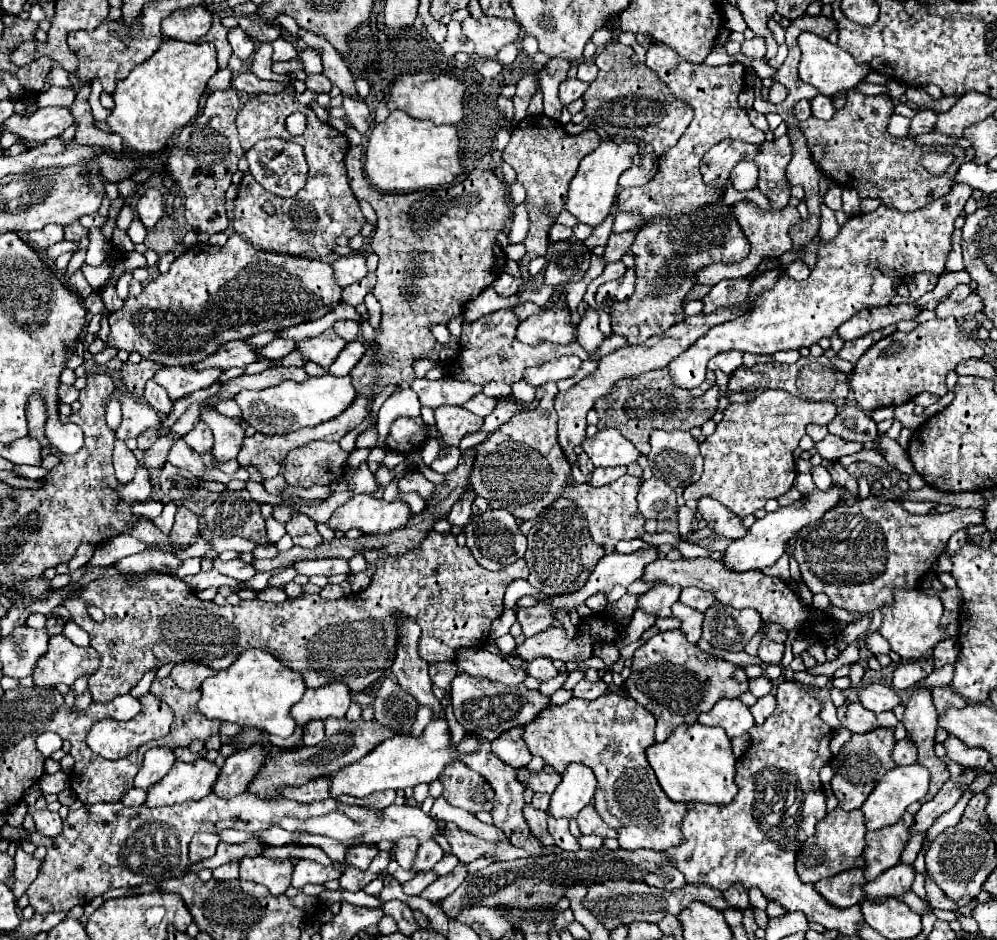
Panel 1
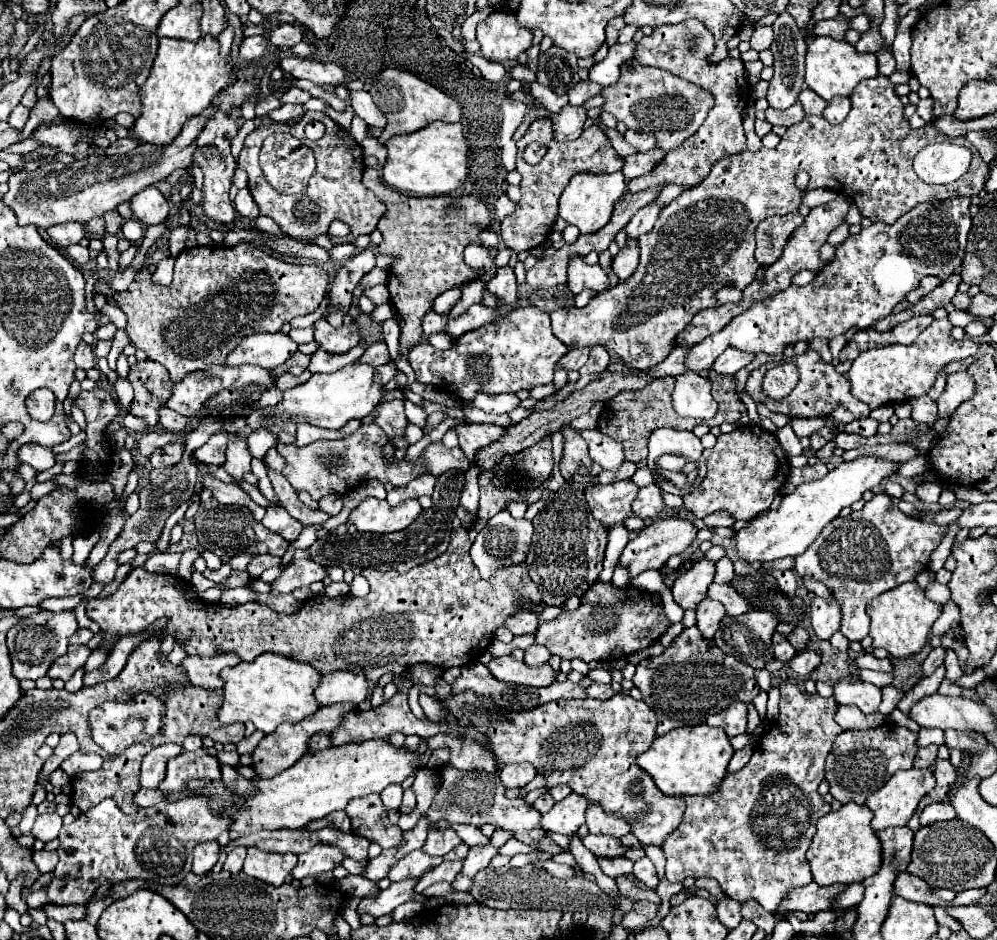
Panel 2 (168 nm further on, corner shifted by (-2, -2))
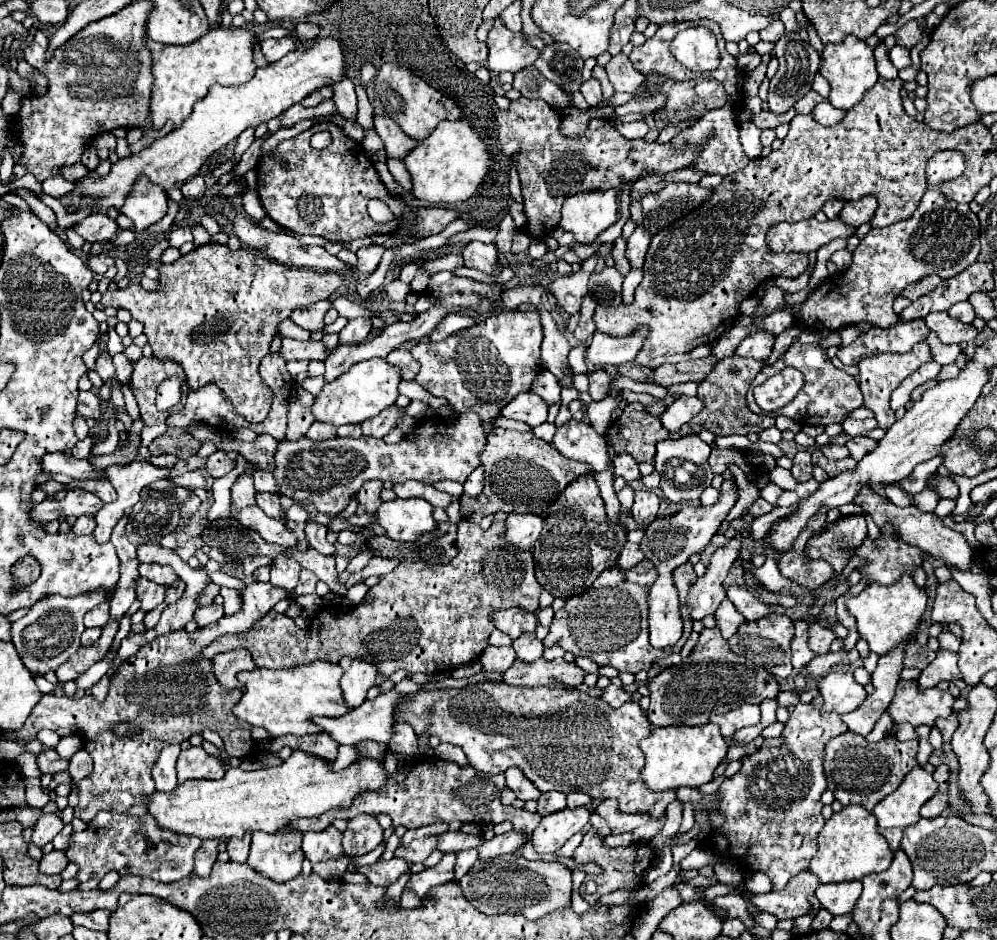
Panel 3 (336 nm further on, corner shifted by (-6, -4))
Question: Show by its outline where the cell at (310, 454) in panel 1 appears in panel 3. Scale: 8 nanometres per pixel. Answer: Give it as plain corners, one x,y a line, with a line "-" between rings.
459,414
455,422
445,422
443,418
423,418
417,422
413,430
415,438
403,438
397,444
385,444
383,440
361,436
361,438
331,438
331,440
311,440
311,438
299,438
295,442
281,440
279,448
275,452
275,482
277,482
277,494
287,496
291,500
299,502
311,502
321,514
339,514
351,500
353,494
359,492
359,488
369,480
383,480
391,484
403,484
407,480
419,480
425,484
433,484
439,480
455,480
463,482
471,470
479,466
479,454
485,446
485,438
481,434
481,420
475,414

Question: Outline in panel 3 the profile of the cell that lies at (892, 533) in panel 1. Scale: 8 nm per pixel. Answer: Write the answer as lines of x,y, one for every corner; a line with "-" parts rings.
891,526
883,528
879,542
867,538
855,554
869,560
867,566
859,568
861,574
869,576
869,582
879,584
893,584
903,572
913,574
915,566
921,564
921,550
897,540

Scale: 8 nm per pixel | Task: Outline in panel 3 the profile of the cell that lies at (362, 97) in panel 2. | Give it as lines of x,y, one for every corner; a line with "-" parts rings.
375,116
375,132
379,134
379,138
385,144
387,158
403,160
407,156
407,152
411,152
411,148
415,148
419,144
417,140
411,140
391,118

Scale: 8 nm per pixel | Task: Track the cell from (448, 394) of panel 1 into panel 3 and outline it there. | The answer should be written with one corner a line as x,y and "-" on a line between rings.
523,392
511,404
507,404
501,414
505,418
527,422
529,426
539,426
547,420
547,410
549,404
541,396
537,396
535,392

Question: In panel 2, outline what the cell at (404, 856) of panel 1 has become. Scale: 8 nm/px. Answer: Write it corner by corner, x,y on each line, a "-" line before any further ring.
369,794
367,798
351,800
345,812
351,818
351,828
359,830
363,838
379,842
383,848
399,848
405,844
403,830
389,822
387,810
379,794

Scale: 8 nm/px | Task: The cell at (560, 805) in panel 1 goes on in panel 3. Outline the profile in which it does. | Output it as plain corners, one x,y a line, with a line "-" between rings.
563,808
551,816
545,816
531,834
531,844
537,854
557,852
573,834
581,832
589,822
587,808

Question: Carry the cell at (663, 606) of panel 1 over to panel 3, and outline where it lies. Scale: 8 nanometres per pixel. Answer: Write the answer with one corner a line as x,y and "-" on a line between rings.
731,538
729,544
717,548
707,568
707,574
701,576
691,586
687,596
687,606
695,620
703,620
707,614
713,614
719,608
721,600
725,598
723,580
733,562
739,558
739,550
741,550
741,540
737,538

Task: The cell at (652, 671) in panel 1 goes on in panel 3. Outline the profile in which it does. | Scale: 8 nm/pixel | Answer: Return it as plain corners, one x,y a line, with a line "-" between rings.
705,628
695,650
689,654
689,664
679,664
663,670
649,684
651,690
651,706
647,710
647,718
655,728
661,726
701,726
709,722
711,714
723,714
739,704
761,704
763,700
775,700
779,690
779,682
771,672
759,668
747,658
731,652
727,640
719,636
717,628

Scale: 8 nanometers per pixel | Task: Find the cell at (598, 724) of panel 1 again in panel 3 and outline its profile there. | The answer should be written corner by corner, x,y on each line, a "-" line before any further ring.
469,682
461,688
411,694
411,700
399,706
397,720
411,724
417,736
429,732
431,736
439,736
441,742
463,748
469,764
483,774
501,774
509,766
517,766
541,792
585,792
595,800
617,798
621,812
647,812
655,820
663,816
667,804
675,798
675,792
651,792
641,780
645,756
639,748
639,740
651,734
651,724
643,716
641,706
633,700
613,710
601,698
591,698
589,694
575,692
563,684
527,688
509,686
505,682

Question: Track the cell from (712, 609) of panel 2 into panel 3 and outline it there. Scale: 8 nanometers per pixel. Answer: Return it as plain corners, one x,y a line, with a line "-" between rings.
725,598
725,600
721,602
721,606
717,608
715,616
717,616
717,626
719,626
719,630
721,630
721,636
723,636
725,640
729,640
729,638
739,630
739,626
747,622
747,620
743,618
743,614
739,614
737,608
731,604
729,598

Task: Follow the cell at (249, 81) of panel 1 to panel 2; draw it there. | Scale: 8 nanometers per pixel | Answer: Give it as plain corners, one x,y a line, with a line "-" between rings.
289,88
287,92
283,92
280,96
281,104
305,104
307,100
311,98
311,94
309,92
303,92
303,90
299,90
299,88

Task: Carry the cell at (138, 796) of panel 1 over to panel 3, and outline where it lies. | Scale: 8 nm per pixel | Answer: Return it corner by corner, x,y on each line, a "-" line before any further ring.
293,752
275,768
257,772
227,768
221,780
187,780
175,786
173,792
153,792
147,802
147,812
159,822
159,828
185,836
199,836
201,840
221,836
243,838
245,830
277,832
297,816
313,818
335,808
347,808
357,794
381,790
385,782
387,770
371,758
353,762
347,770
331,772
325,760
305,752

